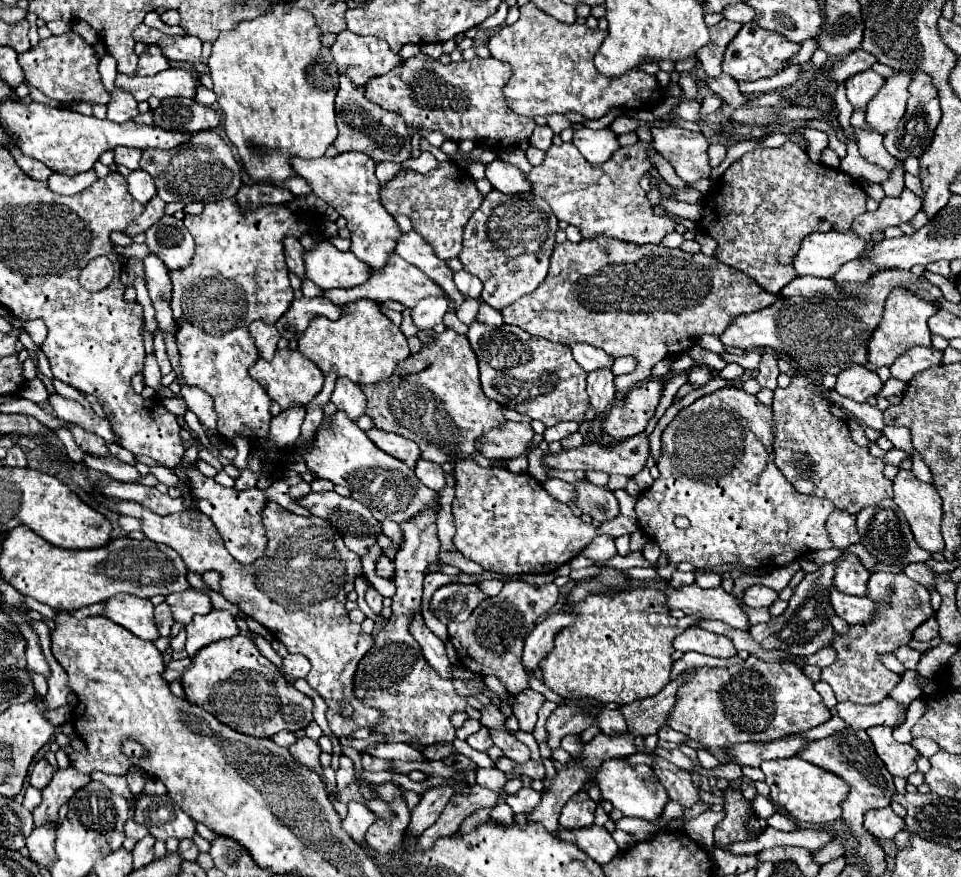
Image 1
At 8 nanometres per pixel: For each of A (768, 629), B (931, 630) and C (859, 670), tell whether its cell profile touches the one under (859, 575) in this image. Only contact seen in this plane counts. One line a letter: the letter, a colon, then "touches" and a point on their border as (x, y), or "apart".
A: touches (835, 573)
B: apart
C: touches (867, 584)

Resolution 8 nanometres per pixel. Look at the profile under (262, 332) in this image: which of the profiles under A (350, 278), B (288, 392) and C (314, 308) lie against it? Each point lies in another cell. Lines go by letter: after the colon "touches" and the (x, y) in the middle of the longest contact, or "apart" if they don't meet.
A: apart
B: touches (268, 359)
C: touches (277, 330)

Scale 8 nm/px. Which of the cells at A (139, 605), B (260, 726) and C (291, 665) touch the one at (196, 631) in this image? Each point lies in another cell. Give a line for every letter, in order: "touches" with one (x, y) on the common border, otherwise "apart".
A: apart
B: touches (212, 643)
C: apart

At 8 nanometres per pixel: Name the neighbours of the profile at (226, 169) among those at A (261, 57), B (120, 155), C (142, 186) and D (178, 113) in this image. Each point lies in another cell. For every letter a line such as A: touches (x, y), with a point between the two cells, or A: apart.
A: touches (238, 160)
B: touches (139, 160)
C: touches (151, 177)
D: touches (201, 129)

